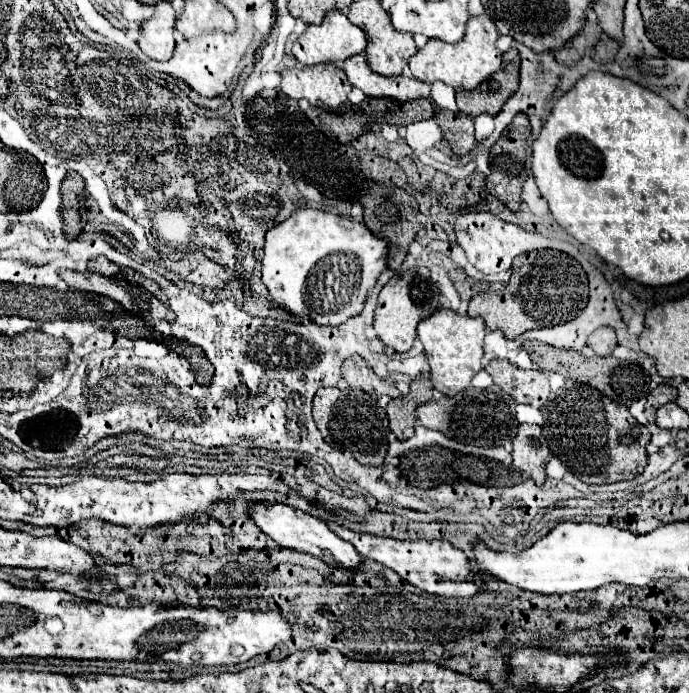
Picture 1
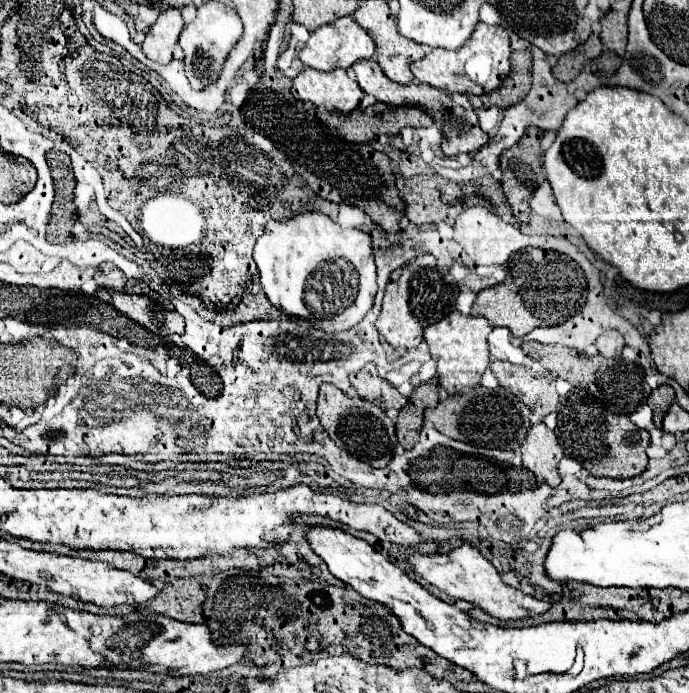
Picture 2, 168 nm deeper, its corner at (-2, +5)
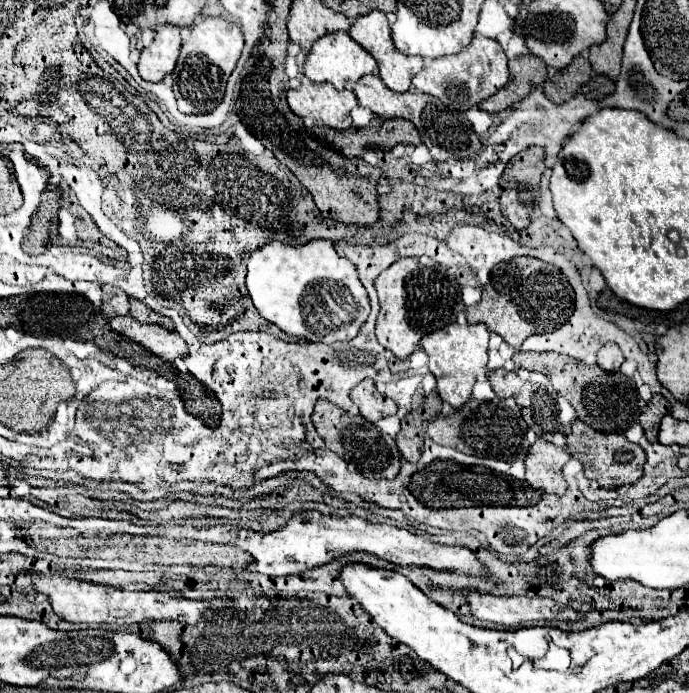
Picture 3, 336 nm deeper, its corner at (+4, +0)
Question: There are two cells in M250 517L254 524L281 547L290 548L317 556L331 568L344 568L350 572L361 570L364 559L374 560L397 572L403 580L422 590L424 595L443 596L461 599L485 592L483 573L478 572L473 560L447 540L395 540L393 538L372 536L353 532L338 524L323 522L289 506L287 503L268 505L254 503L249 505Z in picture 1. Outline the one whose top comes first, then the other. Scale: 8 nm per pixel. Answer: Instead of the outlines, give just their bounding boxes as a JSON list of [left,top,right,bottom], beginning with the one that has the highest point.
[[249,503,364,572],[327,521,485,599]]

